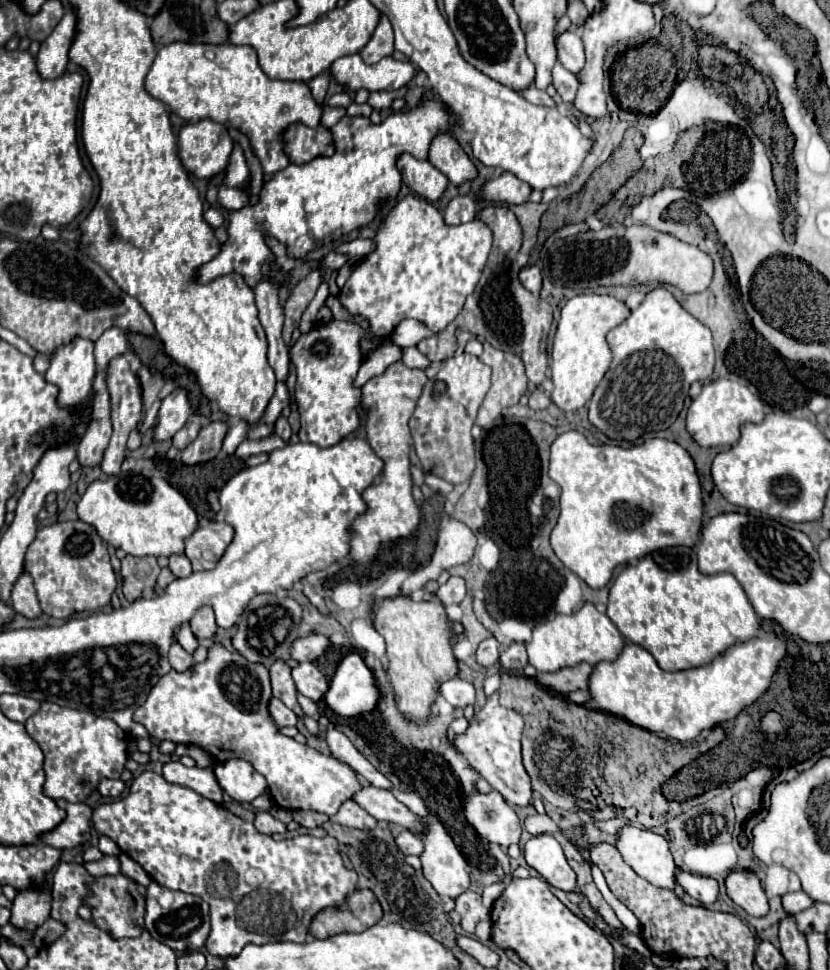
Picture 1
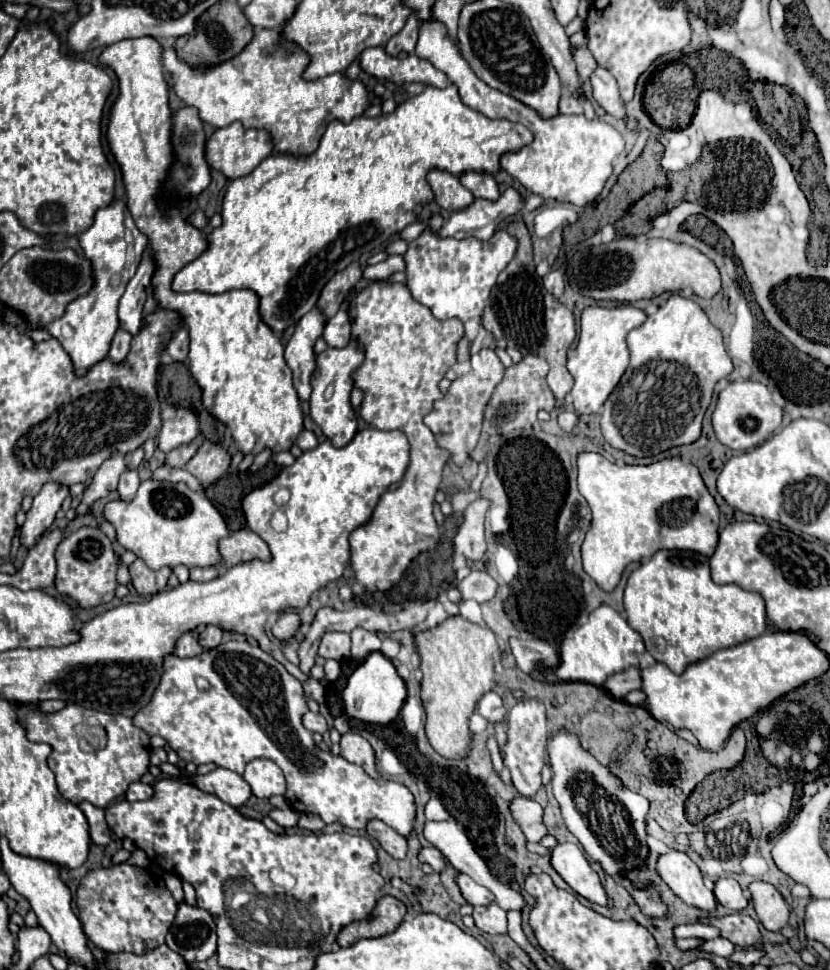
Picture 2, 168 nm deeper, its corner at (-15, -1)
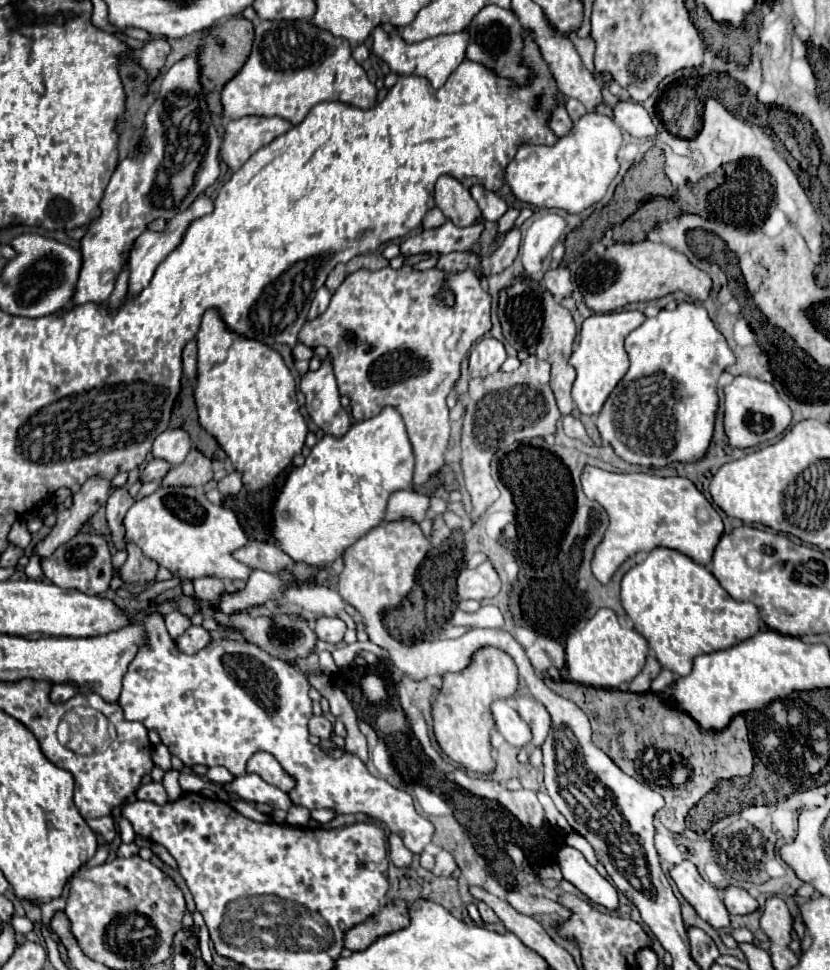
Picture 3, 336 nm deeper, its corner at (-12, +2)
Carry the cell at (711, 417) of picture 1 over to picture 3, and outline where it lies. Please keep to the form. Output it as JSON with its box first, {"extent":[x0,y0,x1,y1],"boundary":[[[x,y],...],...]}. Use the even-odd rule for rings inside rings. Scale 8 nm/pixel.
{"extent":[724,376,792,448],"boundary":[[[736,376],[724,390],[724,432],[734,448],[750,448],[778,438],[790,424],[792,412],[768,382],[750,376]]]}

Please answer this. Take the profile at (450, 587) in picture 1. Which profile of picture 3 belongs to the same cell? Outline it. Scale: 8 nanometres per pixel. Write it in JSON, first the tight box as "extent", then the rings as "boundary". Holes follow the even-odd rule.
{"extent":[458,562,500,600],"boundary":[[[484,562],[472,570],[462,568],[458,574],[458,596],[460,598],[472,598],[472,600],[484,600],[494,598],[500,592],[500,578],[490,562]]]}

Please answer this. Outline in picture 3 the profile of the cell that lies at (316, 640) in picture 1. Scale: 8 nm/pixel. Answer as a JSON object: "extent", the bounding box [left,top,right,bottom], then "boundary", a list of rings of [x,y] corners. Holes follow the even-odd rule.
{"extent":[314,618,346,644],"boundary":[[[318,618],[314,632],[316,632],[318,640],[324,640],[328,644],[338,644],[344,638],[346,624],[338,618]]]}

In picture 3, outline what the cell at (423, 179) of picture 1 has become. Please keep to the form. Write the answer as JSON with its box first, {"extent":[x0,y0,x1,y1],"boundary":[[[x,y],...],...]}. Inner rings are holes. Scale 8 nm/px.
{"extent":[436,176,482,226],"boundary":[[[440,176],[436,182],[436,206],[456,226],[468,226],[482,214],[468,188],[452,176]]]}

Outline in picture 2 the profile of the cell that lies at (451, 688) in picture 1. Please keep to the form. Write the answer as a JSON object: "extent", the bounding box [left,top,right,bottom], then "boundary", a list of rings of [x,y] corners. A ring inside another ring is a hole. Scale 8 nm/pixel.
{"extent":[477,691,507,725],"boundary":[[[491,691],[487,695],[483,695],[483,699],[479,701],[479,707],[477,711],[493,725],[505,725],[505,717],[507,717],[507,709],[503,707],[503,701],[501,697]]]}

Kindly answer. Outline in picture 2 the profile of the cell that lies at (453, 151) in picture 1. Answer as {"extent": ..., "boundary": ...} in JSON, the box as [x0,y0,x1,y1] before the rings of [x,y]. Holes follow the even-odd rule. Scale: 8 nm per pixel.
{"extent":[461,173,499,201],"boundary":[[[465,173],[465,175],[461,175],[461,183],[463,183],[477,199],[487,199],[487,201],[497,201],[497,199],[499,199],[499,187],[497,187],[493,175]]]}

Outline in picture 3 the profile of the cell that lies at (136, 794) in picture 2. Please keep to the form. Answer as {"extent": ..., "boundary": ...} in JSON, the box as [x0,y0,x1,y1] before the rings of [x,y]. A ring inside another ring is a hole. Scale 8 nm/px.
{"extent":[134,782,168,804],"boundary":[[[160,782],[142,784],[142,786],[134,792],[134,796],[136,796],[138,800],[150,800],[150,802],[156,802],[156,804],[164,804],[164,802],[168,800],[166,790],[164,790],[164,786],[162,786]]]}

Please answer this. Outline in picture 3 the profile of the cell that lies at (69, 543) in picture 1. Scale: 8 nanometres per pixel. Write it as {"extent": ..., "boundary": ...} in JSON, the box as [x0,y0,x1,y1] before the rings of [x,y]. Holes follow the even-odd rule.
{"extent":[42,532,114,594],"boundary":[[[78,532],[70,542],[60,546],[50,558],[42,560],[42,570],[44,576],[52,580],[52,584],[60,588],[76,588],[88,594],[104,594],[110,588],[110,580],[114,576],[106,540],[100,534],[84,534],[84,532]]]}

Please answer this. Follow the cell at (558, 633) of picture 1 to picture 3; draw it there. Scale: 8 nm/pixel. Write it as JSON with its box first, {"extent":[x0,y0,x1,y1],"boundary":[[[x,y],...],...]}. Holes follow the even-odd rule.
{"extent":[565,608,646,688],"boundary":[[[600,608],[588,622],[580,621],[565,643],[565,665],[570,680],[596,688],[624,688],[642,670],[646,656],[646,638],[632,628],[622,628],[610,608]]]}

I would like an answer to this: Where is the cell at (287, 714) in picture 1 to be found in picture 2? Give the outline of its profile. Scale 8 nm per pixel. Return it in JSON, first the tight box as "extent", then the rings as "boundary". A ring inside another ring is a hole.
{"extent":[303,713,329,733],"boundary":[[[305,713],[303,715],[303,725],[305,725],[305,729],[309,729],[311,733],[325,733],[325,731],[329,731],[329,725],[327,725],[327,721],[321,717],[321,715],[317,715],[317,713]]]}

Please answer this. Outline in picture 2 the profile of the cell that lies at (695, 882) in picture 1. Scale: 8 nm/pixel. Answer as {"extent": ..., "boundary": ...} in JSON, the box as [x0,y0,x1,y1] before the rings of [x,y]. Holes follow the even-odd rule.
{"extent":[715,879,749,911],"boundary":[[[721,879],[715,883],[717,901],[731,911],[743,911],[749,905],[749,899],[741,893],[741,887],[735,879]]]}

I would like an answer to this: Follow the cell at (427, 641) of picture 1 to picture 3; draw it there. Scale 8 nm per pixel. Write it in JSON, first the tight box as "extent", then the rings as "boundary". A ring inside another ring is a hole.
{"extent":[432,648,516,772],"boundary":[[[480,648],[480,652],[474,652],[472,664],[468,664],[464,672],[444,674],[440,692],[432,704],[434,736],[442,752],[472,772],[492,772],[494,758],[490,756],[490,728],[494,726],[494,720],[490,714],[490,704],[498,698],[510,698],[516,688],[516,664],[506,652],[500,652],[500,648]]]}

